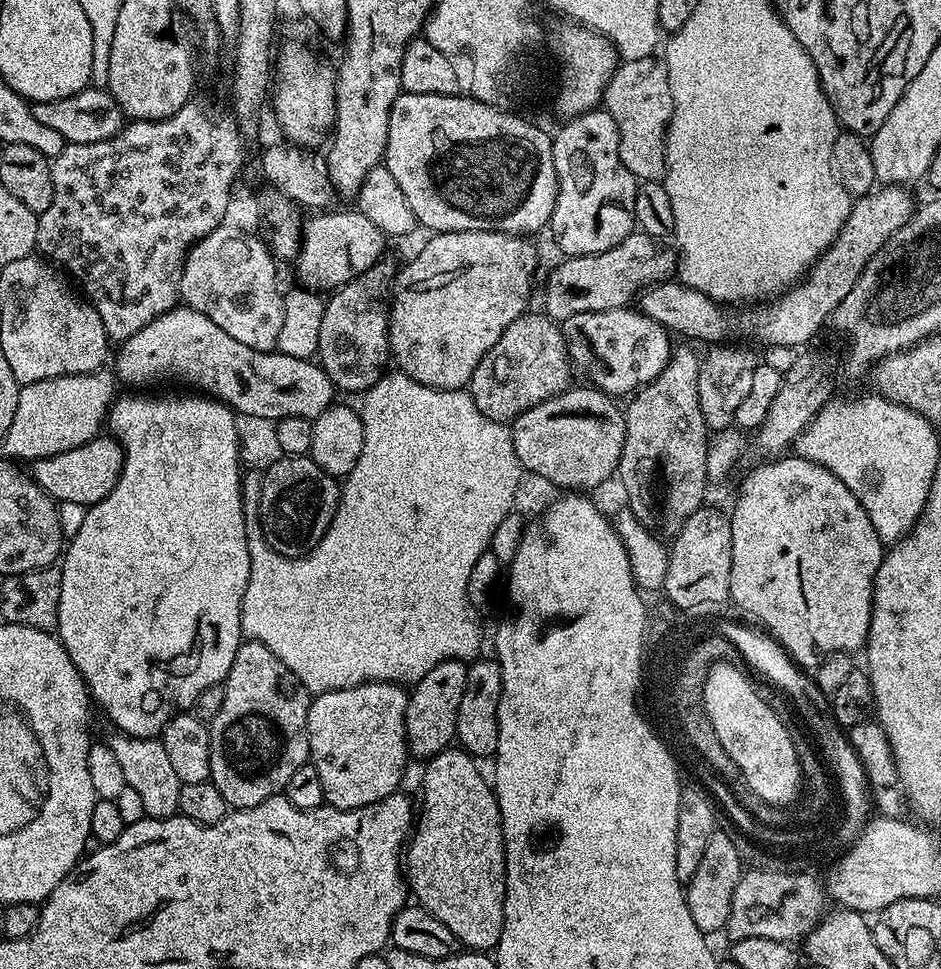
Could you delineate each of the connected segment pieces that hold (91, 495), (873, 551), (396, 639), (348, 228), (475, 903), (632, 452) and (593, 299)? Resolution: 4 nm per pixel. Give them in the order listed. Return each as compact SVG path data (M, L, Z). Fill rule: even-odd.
M101 434L82 446L74 446L74 450L66 450L62 454L35 461L31 465L30 475L36 484L42 486L47 496L61 505L91 506L102 502L102 498L106 498L110 490L114 490L123 469L124 445L111 435Z
M789 454L781 460L772 460L769 464L760 464L740 484L740 497L730 511L732 522L732 561L730 562L730 590L728 595L731 603L736 603L744 612L753 616L757 625L763 626L767 633L785 649L789 656L800 666L815 665L821 658L831 652L855 653L865 647L868 638L868 627L872 617L872 583L876 571L886 551L885 541L881 540L878 530L874 530L874 522L866 514L860 497L851 492L829 468L818 466L806 458Z
M399 370L389 371L381 376L374 386L362 393L361 404L358 404L360 421L364 427L362 454L358 454L358 462L354 462L354 470L343 477L340 490L340 502L332 516L326 534L314 546L314 550L306 556L289 558L278 554L268 545L264 531L258 519L258 508L255 503L248 502L244 506L246 522L246 546L250 550L250 582L246 582L246 594L242 598L240 611L240 631L248 640L256 640L274 658L278 658L302 682L302 686L310 694L333 692L343 688L353 688L359 684L375 682L378 684L399 684L415 686L434 666L447 660L463 660L471 662L477 659L480 648L480 624L476 621L477 609L472 607L468 597L470 570L474 570L474 562L482 558L484 552L492 547L494 530L498 530L498 522L502 522L513 511L515 491L522 469L520 459L514 450L512 429L508 424L499 424L474 406L471 391L457 390L443 392L437 388L427 388L414 382L406 373Z
M359 210L352 212L328 212L316 214L316 216L307 221L302 233L302 243L300 245L300 254L295 261L294 267L300 271L299 283L309 290L319 290L321 293L328 294L333 290L342 287L346 282L350 282L358 274L362 274L366 270L370 270L370 266L374 266L385 255L384 243L386 237L382 230L378 230L378 226L374 226L374 222L370 222L370 218L363 216Z
M449 746L440 752L437 756L431 757L427 761L428 764L424 768L424 809L419 809L418 819L414 824L414 831L410 836L410 843L406 848L406 884L412 892L417 896L419 903L434 918L438 918L438 922L442 922L442 926L446 926L450 930L454 930L456 937L460 939L461 945L468 950L492 950L502 934L502 926L504 925L504 830L500 826L500 807L496 801L496 793L493 785L484 781L484 776L480 773L480 768L475 759L469 756L467 752L456 746Z
M677 347L662 374L643 385L629 399L633 400L628 408L626 404L626 438L622 446L618 479L622 486L626 486L632 513L649 526L656 526L663 518L664 504L671 500L674 507L684 509L697 503L696 480L692 477L692 471L696 468L697 473L703 474L706 470L710 435L699 408L696 389L700 362L701 357L695 356L690 349Z
M633 230L610 250L561 259L561 264L548 276L543 311L553 320L563 322L574 314L629 307L652 285L673 279L678 268L678 252L675 247L664 247L668 246L658 246L645 232Z

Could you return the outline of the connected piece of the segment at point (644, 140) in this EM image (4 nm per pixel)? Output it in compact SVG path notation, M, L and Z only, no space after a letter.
M650 55L646 58L621 63L617 67L614 78L608 83L607 90L604 91L602 104L618 126L620 157L626 170L630 170L630 174L640 182L646 180L663 181L664 142L668 138L668 124L672 120L672 111L674 110L674 98L670 94L670 78L663 59Z

